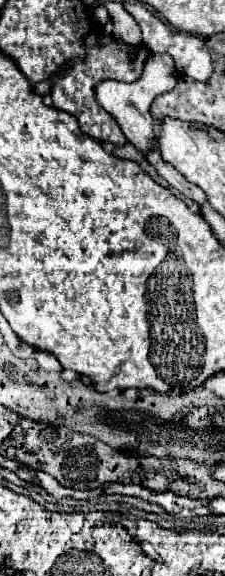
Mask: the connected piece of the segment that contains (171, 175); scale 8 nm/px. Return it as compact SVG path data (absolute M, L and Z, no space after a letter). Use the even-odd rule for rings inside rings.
M154 150L154 154L150 154L150 158L146 158L156 170L158 170L158 174L170 184L170 186L174 186L180 194L184 194L184 196L188 196L188 198L192 198L194 202L198 202L198 204L202 204L202 202L206 202L206 196L204 196L204 192L196 186L196 184L192 184L192 182L188 182L172 164L168 164L162 156L160 156L160 152L158 150Z

